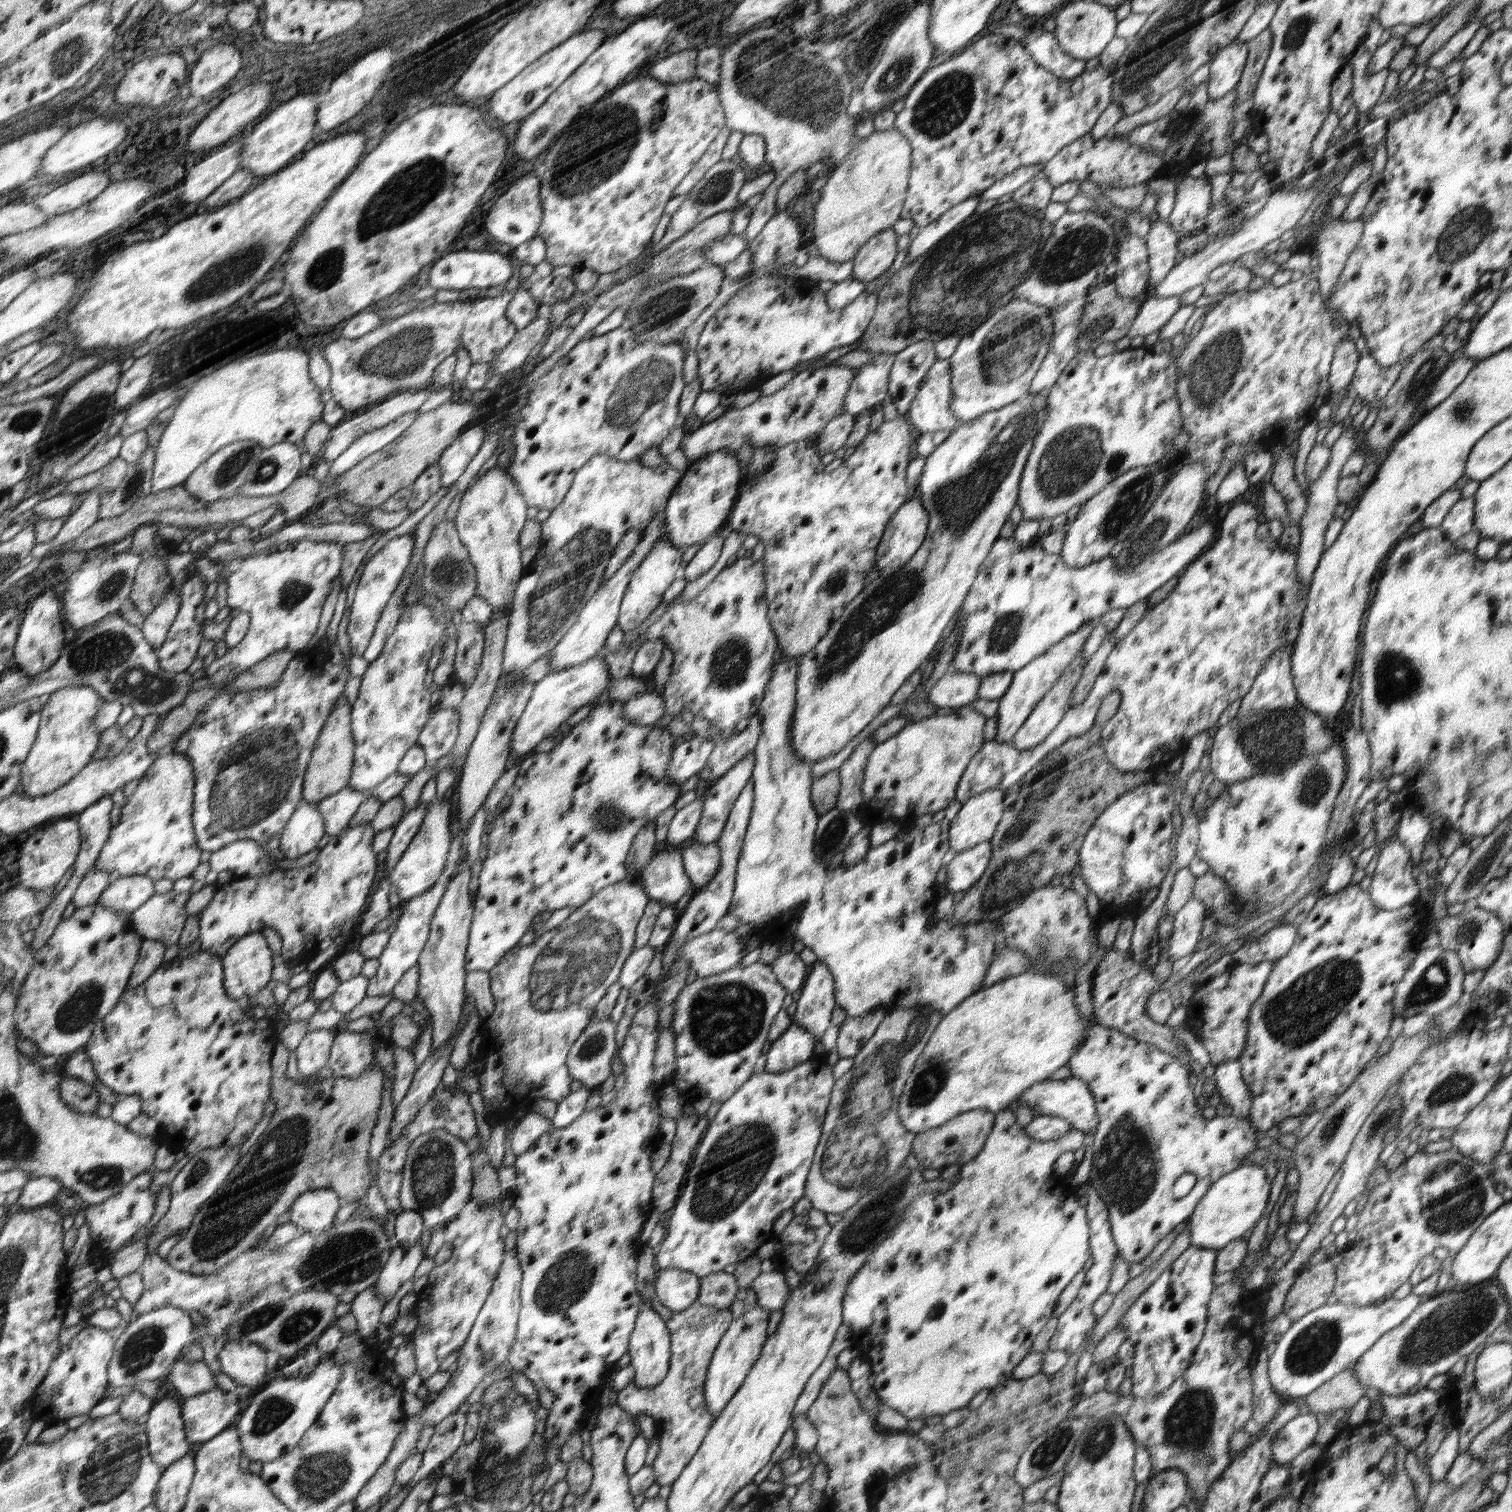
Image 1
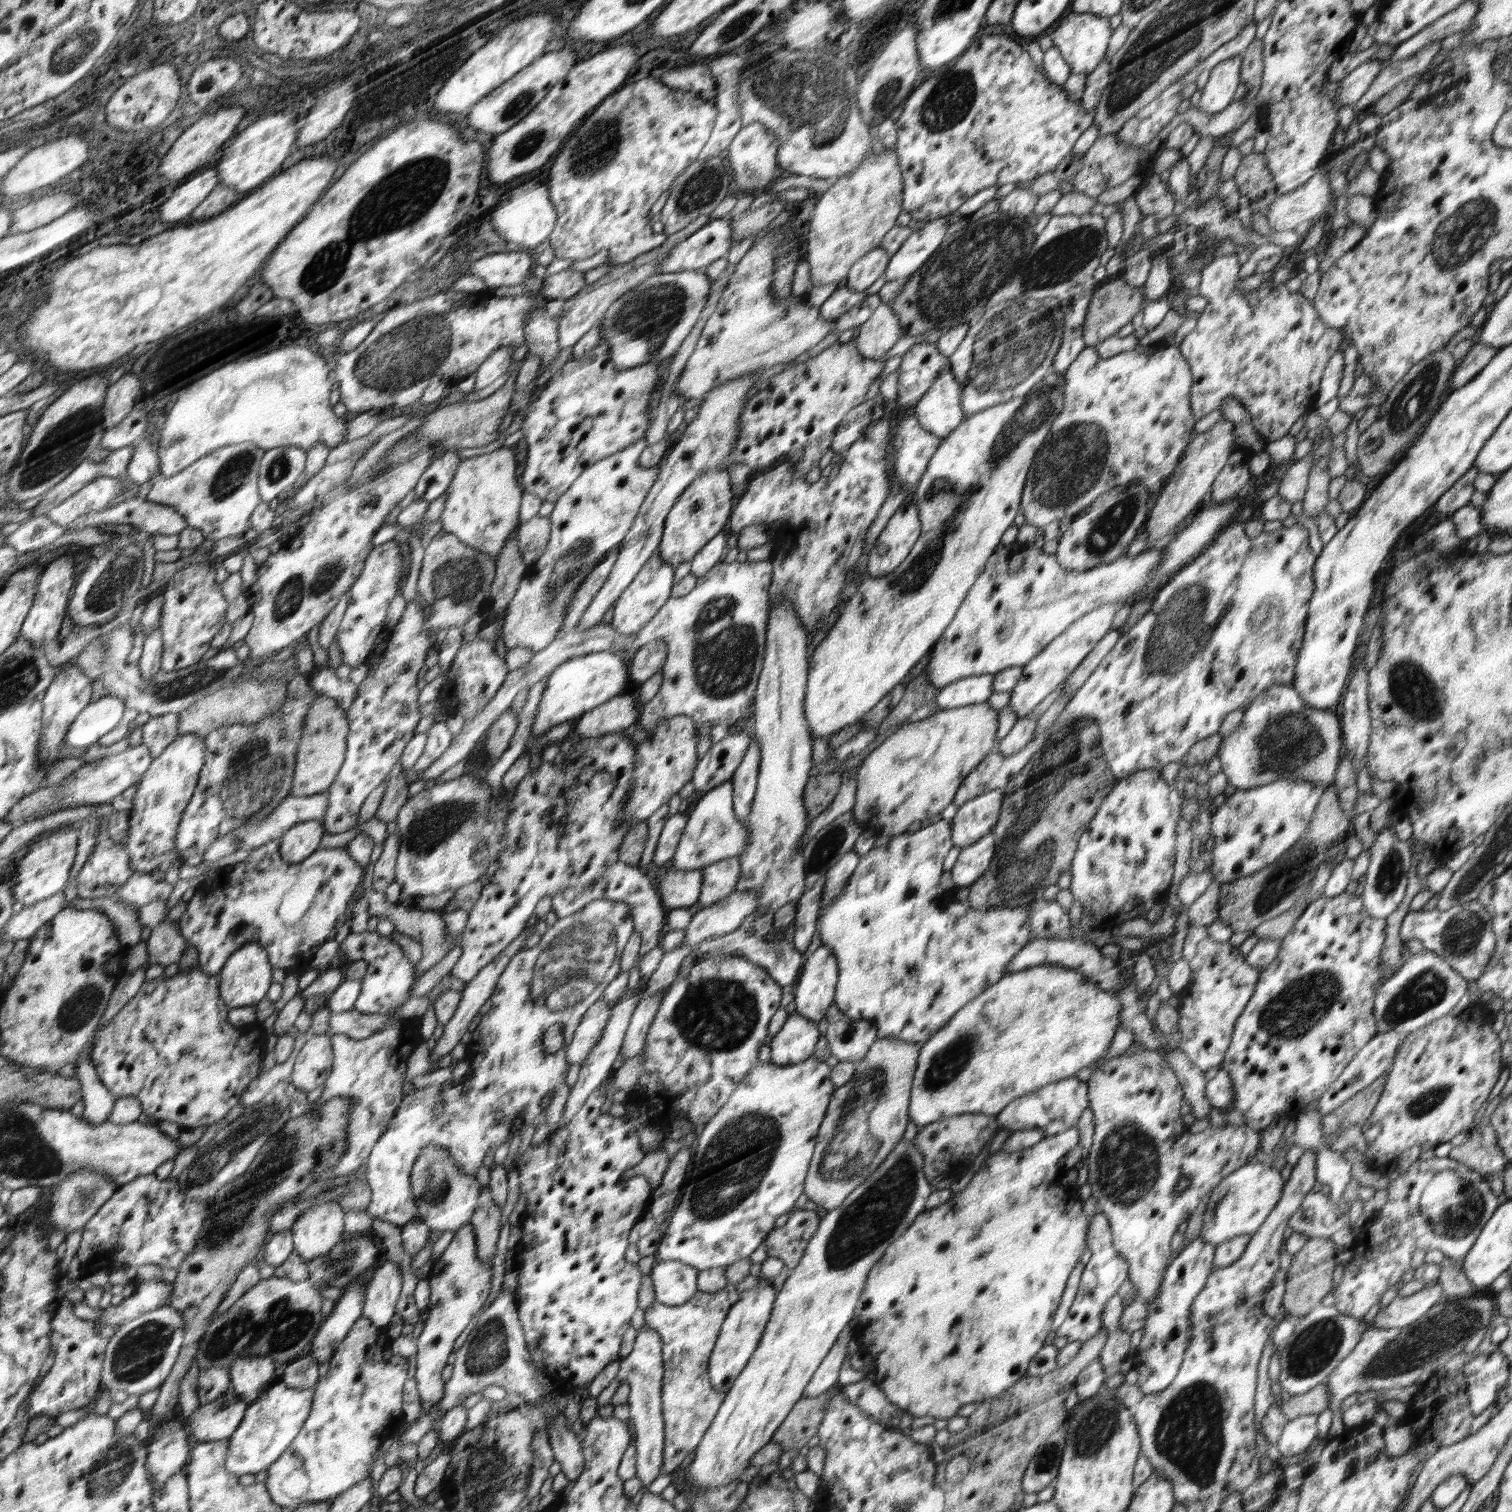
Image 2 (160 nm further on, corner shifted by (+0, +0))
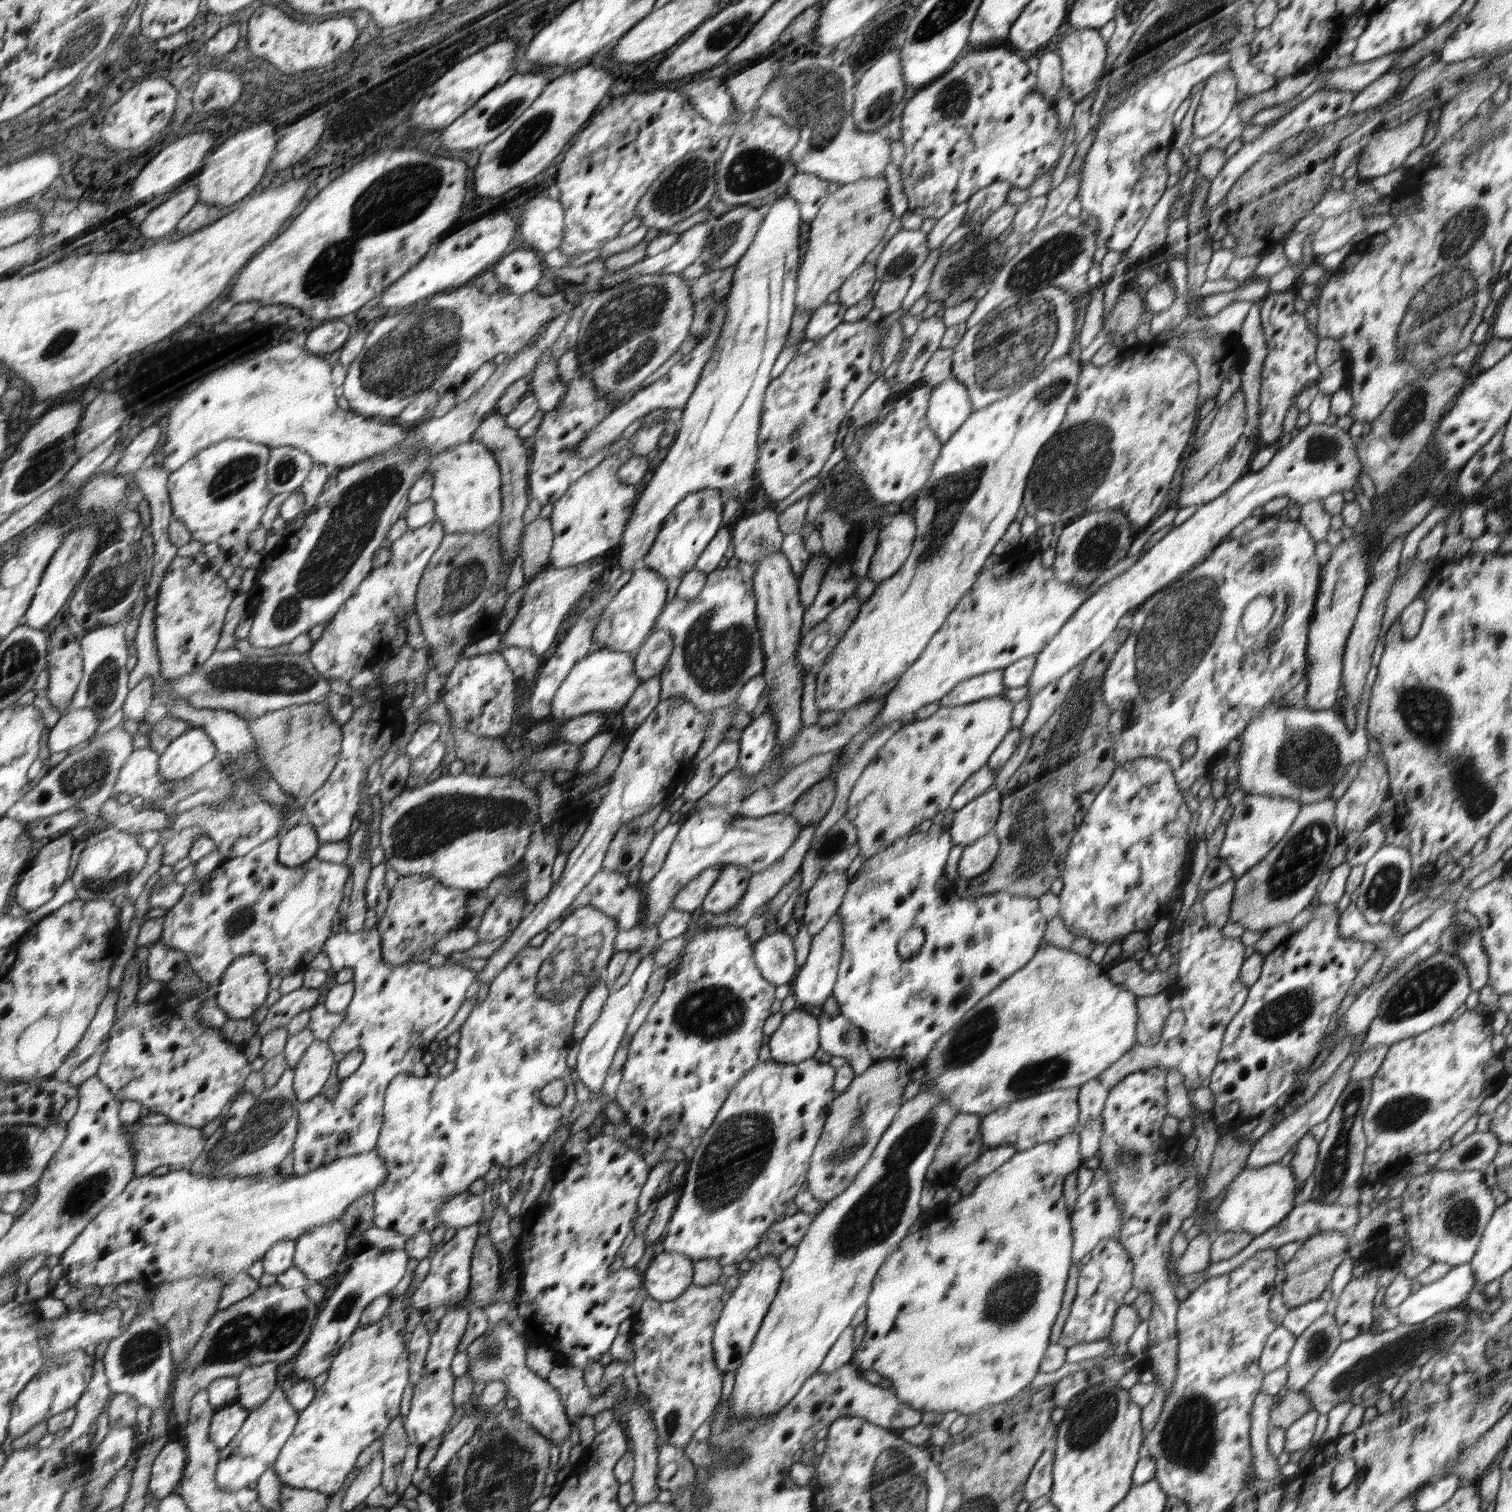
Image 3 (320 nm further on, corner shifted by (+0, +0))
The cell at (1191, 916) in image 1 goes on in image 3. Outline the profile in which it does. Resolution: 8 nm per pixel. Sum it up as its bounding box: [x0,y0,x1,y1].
[1200,879,1235,929]

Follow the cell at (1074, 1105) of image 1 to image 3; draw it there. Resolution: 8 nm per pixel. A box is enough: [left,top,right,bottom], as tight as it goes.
[980,1086,1080,1152]

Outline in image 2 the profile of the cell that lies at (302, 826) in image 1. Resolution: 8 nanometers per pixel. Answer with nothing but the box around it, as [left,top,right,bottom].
[278,601,428,864]

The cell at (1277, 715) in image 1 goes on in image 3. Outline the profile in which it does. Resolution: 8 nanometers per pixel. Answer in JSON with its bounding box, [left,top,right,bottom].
[1238,700,1368,806]

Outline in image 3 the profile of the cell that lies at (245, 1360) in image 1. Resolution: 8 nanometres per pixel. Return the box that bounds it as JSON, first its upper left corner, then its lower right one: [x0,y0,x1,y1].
[238,1362,278,1410]

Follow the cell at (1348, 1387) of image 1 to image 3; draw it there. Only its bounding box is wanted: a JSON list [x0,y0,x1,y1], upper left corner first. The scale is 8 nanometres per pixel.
[1269,1392,1311,1429]

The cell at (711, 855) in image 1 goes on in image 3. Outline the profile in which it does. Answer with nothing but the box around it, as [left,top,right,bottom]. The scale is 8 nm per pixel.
[700,864,751,913]

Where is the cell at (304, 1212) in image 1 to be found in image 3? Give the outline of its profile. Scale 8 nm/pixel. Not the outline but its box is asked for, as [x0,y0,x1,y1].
[293,1218,349,1282]

